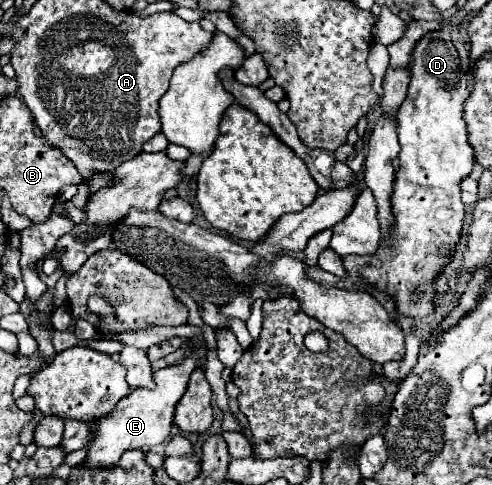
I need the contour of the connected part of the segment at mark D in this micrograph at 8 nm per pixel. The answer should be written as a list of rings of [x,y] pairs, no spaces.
[[[446,30],[426,34],[414,50],[414,60],[410,64],[412,80],[408,88],[408,96],[402,102],[396,118],[398,118],[398,136],[400,136],[400,166],[394,178],[394,192],[392,192],[392,214],[396,216],[396,240],[388,244],[388,240],[380,240],[380,248],[372,256],[344,256],[342,264],[346,270],[346,278],[338,278],[330,272],[324,272],[318,266],[310,266],[306,270],[310,280],[316,280],[320,286],[336,286],[344,290],[364,290],[360,288],[360,280],[376,286],[388,298],[394,300],[396,314],[410,316],[410,318],[424,318],[434,314],[436,310],[436,286],[434,280],[440,272],[450,264],[456,244],[462,236],[464,226],[464,204],[460,200],[460,180],[470,176],[474,168],[474,150],[466,138],[466,124],[462,118],[462,106],[470,96],[470,82],[468,76],[460,68],[458,52],[450,40]]]

